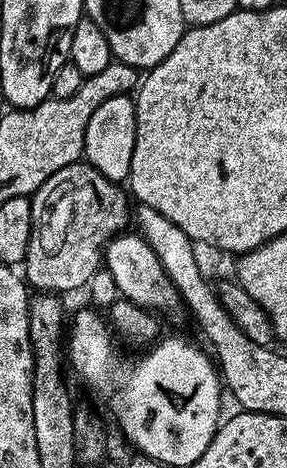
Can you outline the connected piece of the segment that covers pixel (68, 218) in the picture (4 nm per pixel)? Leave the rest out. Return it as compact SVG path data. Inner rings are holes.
M76 162L57 170L57 174L53 174L33 193L33 232L29 234L29 250L21 265L26 283L32 289L43 294L64 294L85 287L94 278L95 271L98 268L100 271L104 263L107 243L114 236L128 231L133 220L132 201L128 193L119 188L122 187L116 181L105 178L105 174L98 172L92 164Z

